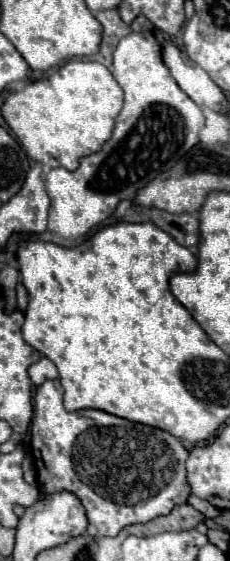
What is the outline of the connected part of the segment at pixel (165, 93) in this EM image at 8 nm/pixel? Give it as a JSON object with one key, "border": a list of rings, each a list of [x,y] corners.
{"border":[[[131,32],[117,44],[113,52],[113,76],[125,92],[125,106],[115,120],[111,138],[95,154],[83,156],[77,170],[53,168],[45,176],[45,188],[51,198],[49,208],[49,228],[63,238],[75,238],[87,234],[97,224],[105,222],[125,198],[133,198],[151,178],[173,168],[179,158],[199,142],[197,132],[205,126],[205,116],[201,108],[177,86],[171,78],[167,66],[161,60],[161,44],[153,32]]]}

